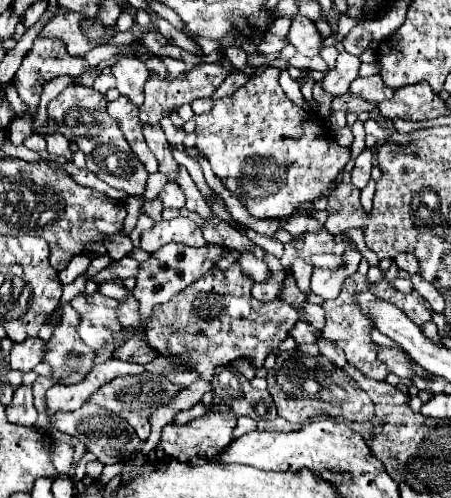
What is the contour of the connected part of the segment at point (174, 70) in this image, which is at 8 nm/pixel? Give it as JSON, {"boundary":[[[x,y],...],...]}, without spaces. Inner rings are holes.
{"boundary":[[[158,56],[158,58],[164,62],[172,79],[177,78],[186,70],[185,63],[180,59],[174,59],[168,56]]]}

